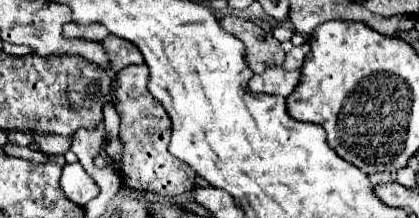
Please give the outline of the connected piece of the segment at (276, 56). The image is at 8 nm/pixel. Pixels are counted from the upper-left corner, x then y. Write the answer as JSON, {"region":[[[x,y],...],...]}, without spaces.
{"region":[[[224,16],[220,18],[220,26],[246,44],[246,62],[256,74],[282,66],[284,50],[270,32],[264,32],[260,26],[240,16]]]}

